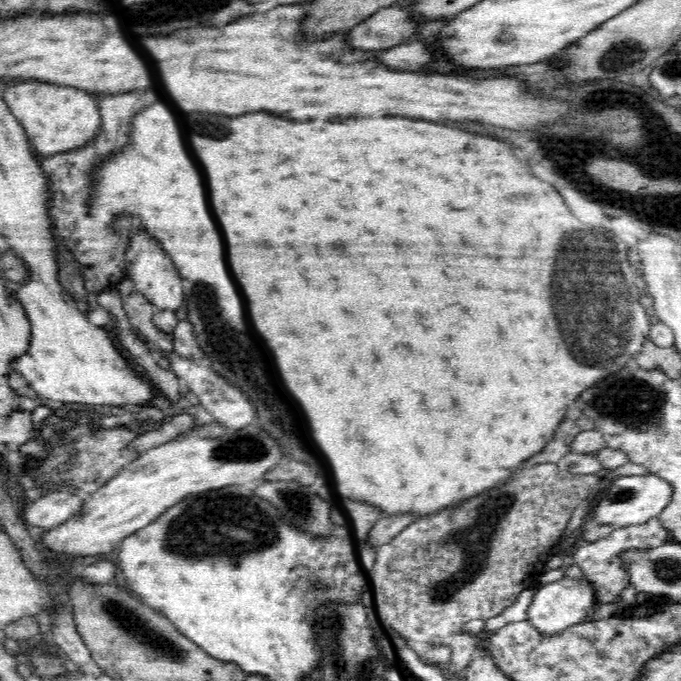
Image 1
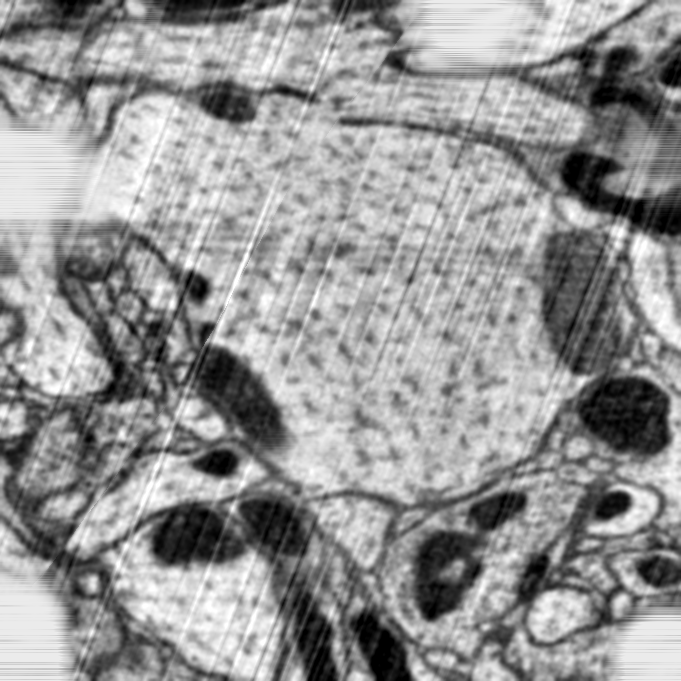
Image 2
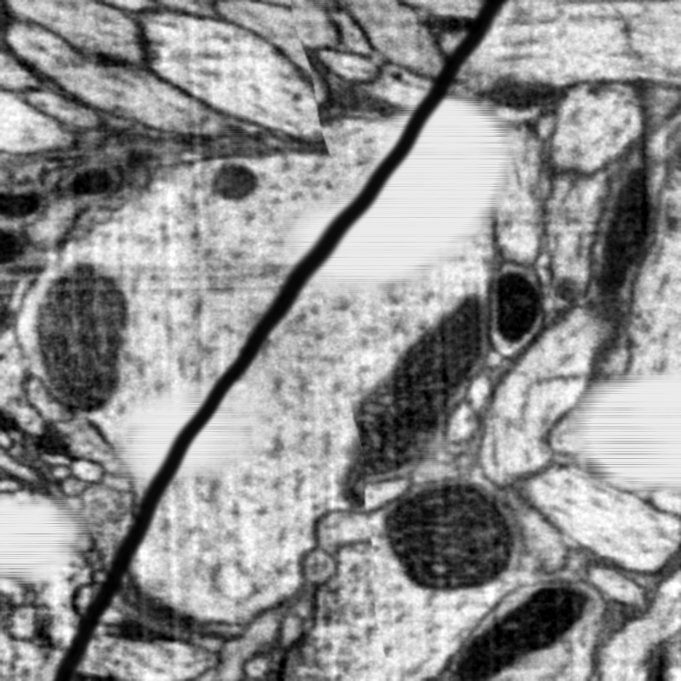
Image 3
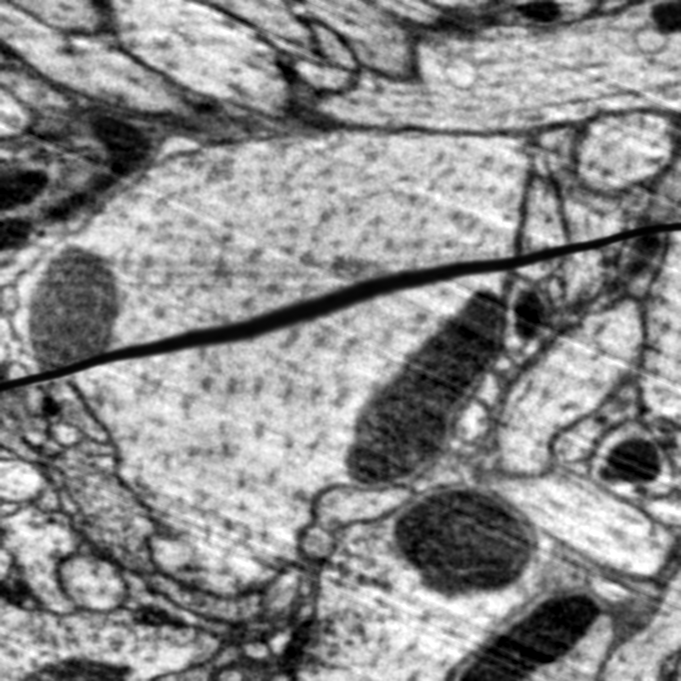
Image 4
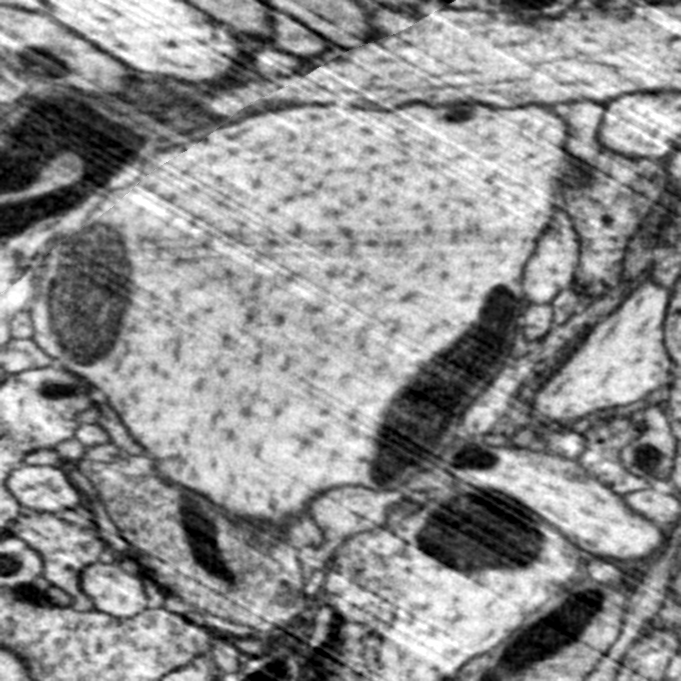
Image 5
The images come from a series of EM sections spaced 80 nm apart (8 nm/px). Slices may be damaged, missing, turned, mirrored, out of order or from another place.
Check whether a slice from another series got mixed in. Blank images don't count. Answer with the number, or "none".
none

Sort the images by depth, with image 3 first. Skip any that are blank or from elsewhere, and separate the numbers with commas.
3, 4, 5, 1, 2

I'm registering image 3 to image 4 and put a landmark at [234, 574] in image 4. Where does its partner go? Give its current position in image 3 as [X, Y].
[227, 592]

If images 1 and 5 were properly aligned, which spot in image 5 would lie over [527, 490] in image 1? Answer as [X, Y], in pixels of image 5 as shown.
[156, 481]

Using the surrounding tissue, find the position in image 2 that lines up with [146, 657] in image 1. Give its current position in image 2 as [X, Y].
[132, 670]

